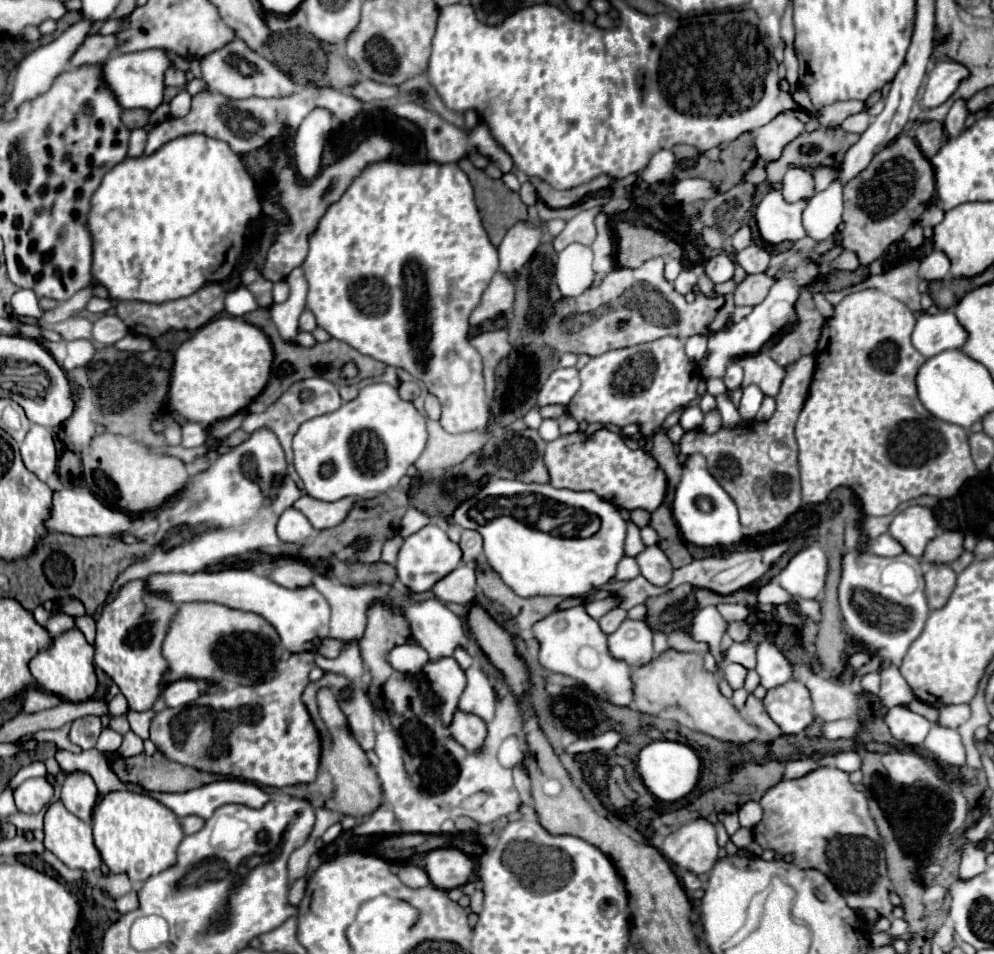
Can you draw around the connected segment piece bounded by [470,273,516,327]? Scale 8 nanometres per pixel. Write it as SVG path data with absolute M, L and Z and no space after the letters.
M496 273L488 289L484 291L480 305L474 309L470 317L470 325L476 327L486 319L494 319L496 313L510 311L514 307L514 291L516 291L514 281L506 273Z

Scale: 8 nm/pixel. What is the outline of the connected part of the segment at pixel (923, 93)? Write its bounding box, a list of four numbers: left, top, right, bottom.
[918,61,968,109]

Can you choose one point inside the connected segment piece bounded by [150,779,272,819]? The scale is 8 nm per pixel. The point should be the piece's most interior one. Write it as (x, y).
(203, 802)

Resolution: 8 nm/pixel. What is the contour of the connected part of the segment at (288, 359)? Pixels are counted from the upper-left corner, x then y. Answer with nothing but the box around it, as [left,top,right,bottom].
[244,309,386,413]

